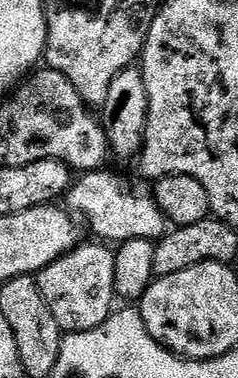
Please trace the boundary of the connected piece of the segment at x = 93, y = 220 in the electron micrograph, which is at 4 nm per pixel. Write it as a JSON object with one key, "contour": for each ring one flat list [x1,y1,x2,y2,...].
{"contour":[[103,171,83,173,66,193,66,201,68,200,69,204,67,207,72,207,92,227,92,232,96,235,93,237,101,241,159,241,160,237,169,231,170,225,162,210,158,210,155,199,151,195,139,196,138,193,132,192,122,177]]}

